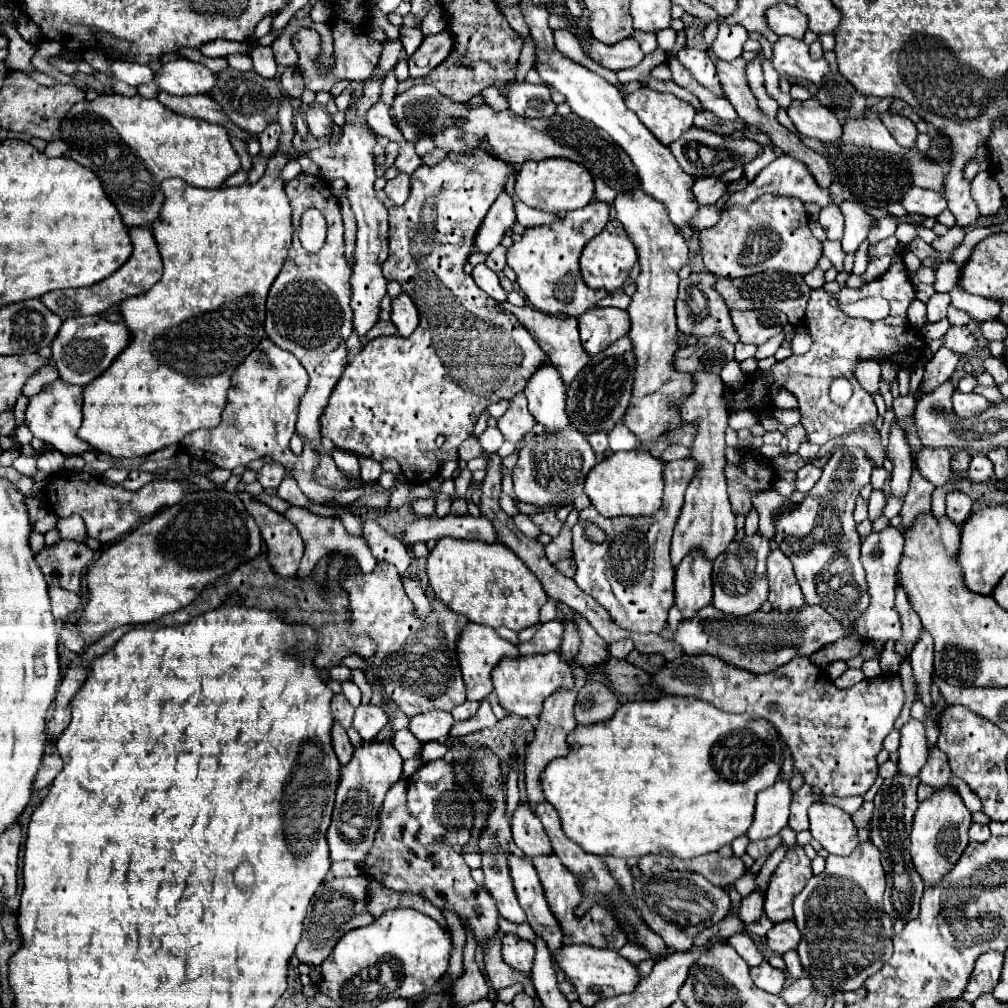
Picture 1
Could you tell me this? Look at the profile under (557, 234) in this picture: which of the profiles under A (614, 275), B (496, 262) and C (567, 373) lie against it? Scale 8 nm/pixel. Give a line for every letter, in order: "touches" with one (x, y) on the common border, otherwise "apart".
A: touches (579, 266)
B: touches (505, 256)
C: touches (552, 315)

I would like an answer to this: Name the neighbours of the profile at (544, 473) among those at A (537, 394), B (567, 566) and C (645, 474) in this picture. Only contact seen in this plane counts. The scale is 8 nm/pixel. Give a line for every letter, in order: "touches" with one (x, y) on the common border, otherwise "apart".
A: touches (559, 430)
B: apart
C: touches (588, 473)

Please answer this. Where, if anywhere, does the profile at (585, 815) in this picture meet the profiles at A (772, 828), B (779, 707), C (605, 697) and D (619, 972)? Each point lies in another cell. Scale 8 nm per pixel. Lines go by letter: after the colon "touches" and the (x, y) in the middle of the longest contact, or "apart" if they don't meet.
A: touches (755, 804)
B: touches (725, 710)
C: touches (600, 721)
D: apart

